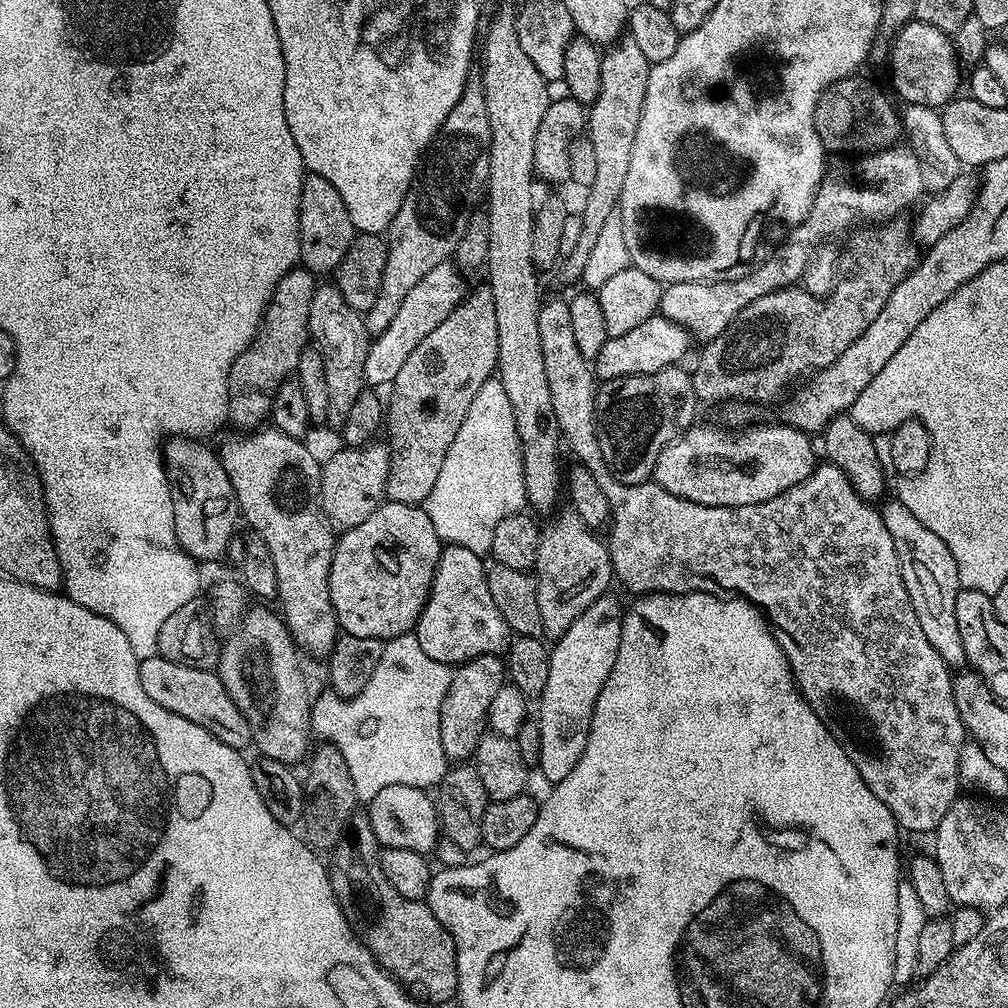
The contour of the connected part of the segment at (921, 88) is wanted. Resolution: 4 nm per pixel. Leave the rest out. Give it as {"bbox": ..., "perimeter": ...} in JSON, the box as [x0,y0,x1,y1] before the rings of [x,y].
{"bbox":[890,18,962,109],"perimeter":[[[915,18],[901,24],[895,36],[892,48],[890,44],[893,90],[901,96],[904,104],[943,109],[959,93],[956,91],[962,88],[962,64],[957,57],[953,37],[938,30],[938,26],[930,26]]]}

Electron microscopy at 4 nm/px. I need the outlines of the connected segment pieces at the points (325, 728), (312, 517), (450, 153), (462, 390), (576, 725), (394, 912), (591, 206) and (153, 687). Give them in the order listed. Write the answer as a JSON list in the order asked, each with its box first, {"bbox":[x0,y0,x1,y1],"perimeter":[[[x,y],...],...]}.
[{"bbox":[310,635,453,802],"perimeter":[[[415,635],[396,636],[387,641],[382,650],[382,662],[378,662],[374,674],[370,674],[370,682],[366,682],[366,690],[358,695],[343,700],[331,690],[325,690],[320,697],[315,697],[310,708],[310,728],[331,747],[337,748],[350,770],[350,778],[354,778],[354,790],[357,801],[367,802],[378,794],[378,790],[386,790],[386,786],[414,786],[425,790],[439,785],[444,773],[450,767],[450,761],[442,750],[442,730],[440,729],[440,711],[446,698],[446,690],[450,690],[453,669],[449,665],[438,662],[418,646]]]},{"bbox":[218,426,338,658],"perimeter":[[[268,426],[251,434],[240,434],[237,440],[226,441],[218,448],[218,455],[223,460],[226,474],[234,486],[241,517],[245,521],[248,519],[251,531],[266,542],[270,558],[274,558],[274,570],[278,570],[276,594],[281,608],[279,611],[297,649],[305,653],[308,651],[312,656],[327,658],[338,639],[338,625],[330,602],[328,585],[334,532],[325,520],[324,509],[320,506],[322,464],[319,459],[316,461],[315,454],[306,445],[304,440],[295,440],[277,432],[275,427]]]},{"bbox":[366,66,490,337],"perimeter":[[[473,66],[468,72],[468,81],[462,90],[462,98],[441,126],[439,135],[432,141],[415,177],[408,188],[398,214],[388,227],[388,257],[386,274],[382,274],[382,290],[378,302],[366,314],[368,331],[378,337],[394,322],[398,306],[434,270],[434,266],[451,261],[456,255],[458,242],[466,234],[466,226],[479,202],[485,195],[490,174],[490,114],[486,110],[484,93],[484,69]]]},{"bbox":[386,286,498,505],"perimeter":[[[480,286],[473,296],[465,295],[457,308],[438,327],[430,330],[422,342],[418,342],[390,385],[392,397],[386,400],[386,443],[392,450],[386,493],[388,500],[423,505],[430,490],[434,490],[434,482],[438,482],[442,462],[446,462],[446,450],[450,450],[450,442],[454,442],[458,429],[462,427],[466,410],[470,410],[470,402],[474,402],[474,394],[482,390],[487,380],[493,379],[497,362],[498,322],[494,314],[494,298],[487,286]]]},{"bbox":[538,594,622,786],"perimeter":[[[612,594],[599,596],[551,645],[548,661],[550,678],[546,678],[546,690],[538,698],[540,704],[540,762],[538,771],[555,786],[578,766],[578,758],[586,750],[586,738],[590,734],[590,722],[598,694],[614,670],[614,658],[618,658],[618,642],[622,620],[622,604]]]},{"bbox":[330,822,458,1005],"perimeter":[[[367,822],[351,833],[352,844],[339,845],[336,857],[330,860],[332,889],[346,914],[346,922],[359,940],[370,950],[388,975],[393,976],[401,988],[420,1001],[421,1005],[444,1004],[457,995],[458,962],[454,938],[434,918],[427,903],[407,900],[386,882],[380,865],[381,847],[374,838],[374,830]]]},{"bbox":[558,38,650,285],"perimeter":[[[630,38],[611,45],[601,55],[600,61],[602,90],[598,90],[598,98],[590,105],[586,116],[586,138],[594,146],[594,162],[598,171],[594,174],[592,187],[587,189],[588,201],[584,204],[584,212],[579,213],[582,235],[578,237],[578,246],[574,246],[574,250],[567,253],[558,264],[560,280],[564,284],[579,285],[583,281],[586,261],[598,242],[598,234],[602,234],[606,218],[617,211],[622,186],[626,182],[626,170],[630,170],[630,154],[634,154],[634,138],[638,138],[638,122],[642,122],[646,82],[650,75],[648,60]]]},{"bbox":[140,655,252,750],"perimeter":[[[162,655],[151,656],[140,662],[140,677],[142,678],[142,690],[146,690],[147,696],[162,710],[170,710],[170,714],[178,714],[194,726],[202,726],[218,742],[237,750],[244,750],[252,744],[252,731],[250,722],[234,706],[234,698],[226,694],[226,686],[222,686],[219,675],[207,668],[195,668],[192,664],[179,664],[168,660]]]}]

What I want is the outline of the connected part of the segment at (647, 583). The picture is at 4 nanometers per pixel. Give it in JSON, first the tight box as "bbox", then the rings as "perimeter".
{"bbox":[538,299,966,833],"perimeter":[[[545,299],[540,305],[538,314],[538,335],[542,338],[542,358],[546,362],[546,382],[550,382],[550,399],[554,401],[554,418],[558,418],[560,435],[563,443],[577,456],[579,467],[590,470],[594,474],[594,482],[602,486],[602,494],[610,502],[612,522],[610,531],[606,536],[608,553],[612,559],[612,571],[617,581],[621,580],[632,594],[651,594],[654,592],[671,592],[673,596],[681,596],[687,592],[705,592],[711,596],[723,597],[731,594],[736,598],[743,598],[749,604],[755,604],[764,613],[772,633],[776,635],[778,646],[788,659],[788,665],[792,676],[796,680],[796,686],[804,696],[804,701],[818,714],[818,718],[830,730],[830,734],[846,750],[850,762],[858,766],[858,774],[874,790],[874,794],[894,814],[897,825],[908,832],[935,833],[936,827],[946,818],[946,812],[961,795],[962,779],[960,777],[960,749],[966,743],[966,729],[960,720],[958,710],[954,706],[954,694],[952,693],[953,673],[946,662],[930,646],[922,625],[918,623],[918,614],[914,614],[914,606],[910,602],[910,594],[906,594],[906,582],[902,582],[902,570],[898,566],[898,554],[894,550],[894,542],[886,531],[886,522],[882,522],[879,511],[869,501],[864,500],[852,488],[846,474],[838,466],[824,462],[798,486],[778,494],[770,502],[762,502],[754,506],[702,506],[690,502],[686,498],[678,498],[670,494],[655,482],[642,484],[623,484],[606,466],[602,458],[602,446],[598,442],[598,430],[596,429],[596,393],[598,380],[594,375],[593,365],[584,357],[578,342],[574,339],[574,321],[570,318],[570,303],[565,300]]]}

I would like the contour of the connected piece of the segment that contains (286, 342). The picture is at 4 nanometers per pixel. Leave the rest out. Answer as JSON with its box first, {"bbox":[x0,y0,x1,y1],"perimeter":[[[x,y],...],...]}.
{"bbox":[228,266,318,430],"perimeter":[[[297,266],[278,282],[274,294],[264,311],[264,318],[256,337],[248,343],[248,349],[230,366],[230,382],[228,383],[228,420],[236,423],[240,430],[256,430],[261,427],[272,415],[272,403],[276,392],[284,380],[295,373],[300,356],[305,348],[309,347],[310,337],[308,323],[310,322],[310,302],[314,298],[314,290],[318,287],[318,280],[313,273],[303,266]]]}

